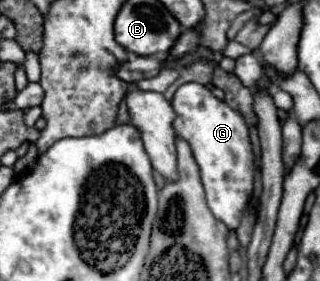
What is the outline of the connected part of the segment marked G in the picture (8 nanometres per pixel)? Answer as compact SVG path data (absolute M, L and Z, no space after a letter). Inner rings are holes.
M195 82L183 84L175 92L171 106L177 114L173 120L173 128L181 138L189 142L193 158L199 166L209 210L229 230L237 230L241 224L241 216L251 200L257 172L245 118L237 110L229 108L223 100L217 100L209 88Z

